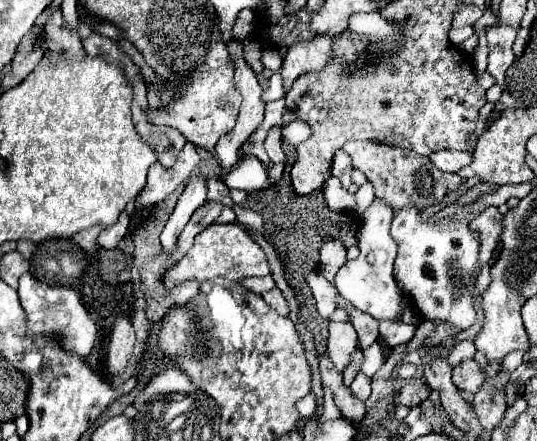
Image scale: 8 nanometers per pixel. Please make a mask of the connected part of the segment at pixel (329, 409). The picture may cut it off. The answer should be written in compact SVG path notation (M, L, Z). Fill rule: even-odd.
M324 388L324 414L320 416L318 424L324 424L324 422L336 420L336 418L340 418L340 410L336 408L336 404L332 400L332 392L328 388Z

